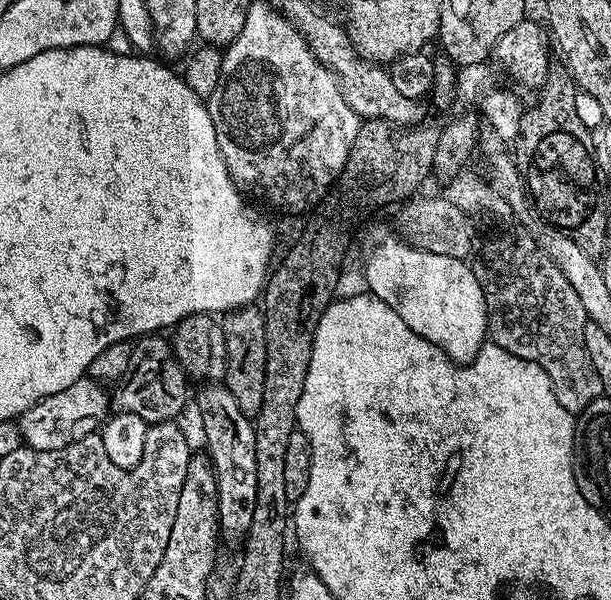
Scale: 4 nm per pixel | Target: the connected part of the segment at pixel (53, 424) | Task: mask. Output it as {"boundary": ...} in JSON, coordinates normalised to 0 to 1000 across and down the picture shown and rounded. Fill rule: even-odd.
{"boundary":[[[146,627],[124,633],[111,647],[65,667],[46,678],[28,698],[29,717],[36,722],[34,733],[54,750],[105,747],[137,727],[155,722],[175,702],[177,660],[167,653],[169,645]]]}

